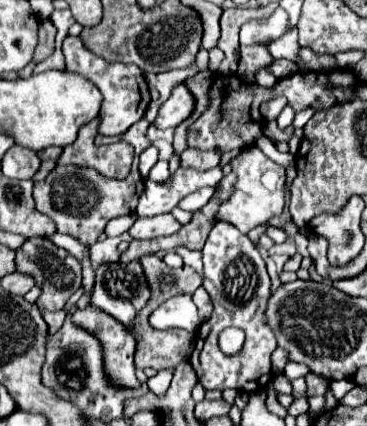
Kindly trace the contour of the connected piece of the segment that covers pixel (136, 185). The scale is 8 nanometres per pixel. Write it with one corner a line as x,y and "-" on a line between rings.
135,159
131,175
123,181
105,179
97,175
93,169
83,169
83,167
79,169
73,165
55,167
45,181
35,183
33,199
35,207
55,221
57,233
73,235
83,245
93,245
111,219
135,213
141,191
143,191
143,179
139,175

